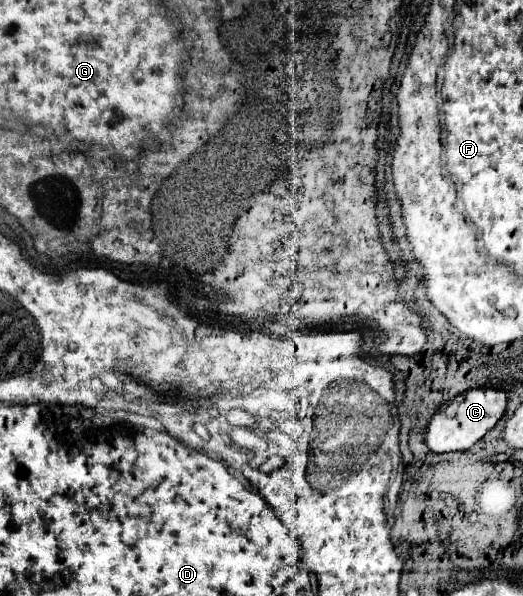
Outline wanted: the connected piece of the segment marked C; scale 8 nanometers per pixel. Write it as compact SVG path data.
M473 388L451 402L443 404L441 414L435 414L427 426L425 442L433 452L455 452L455 450L469 450L477 440L481 440L505 414L507 410L507 392L493 390L493 388Z

